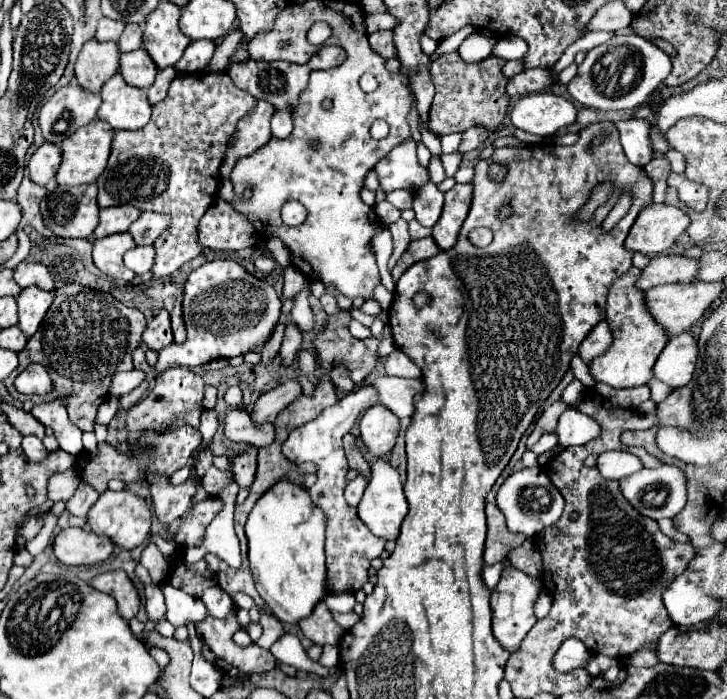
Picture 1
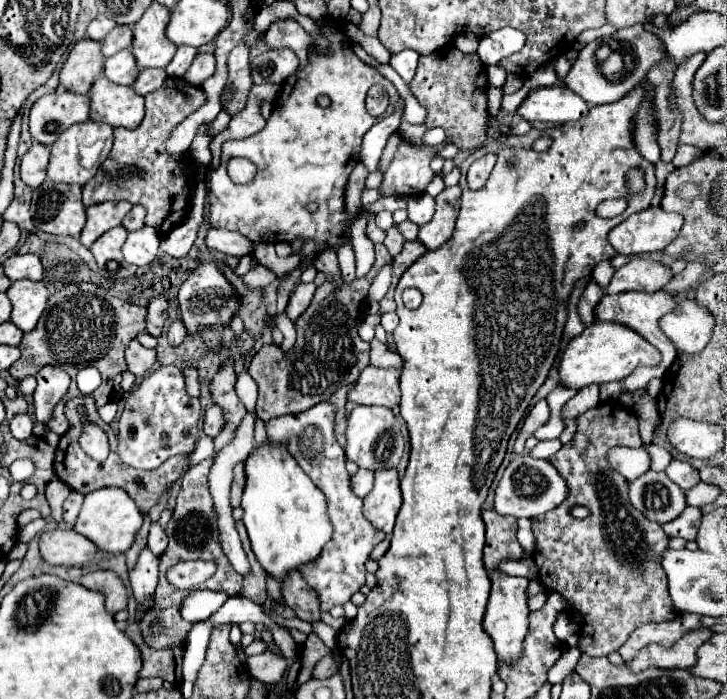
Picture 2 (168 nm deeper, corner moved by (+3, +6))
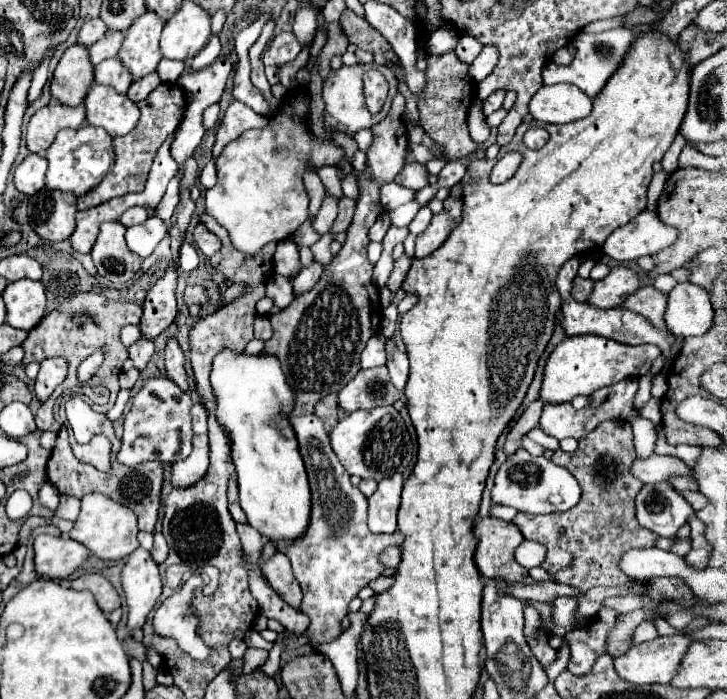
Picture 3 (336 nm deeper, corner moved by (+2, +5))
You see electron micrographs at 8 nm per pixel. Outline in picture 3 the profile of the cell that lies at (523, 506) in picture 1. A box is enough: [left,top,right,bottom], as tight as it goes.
[493,450,581,514]

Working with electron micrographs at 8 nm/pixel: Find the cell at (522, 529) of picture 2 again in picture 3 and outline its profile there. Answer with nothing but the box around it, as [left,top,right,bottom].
[491,506,517,522]

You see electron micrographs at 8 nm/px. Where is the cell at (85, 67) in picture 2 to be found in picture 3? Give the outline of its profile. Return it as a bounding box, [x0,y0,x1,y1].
[51,44,95,106]

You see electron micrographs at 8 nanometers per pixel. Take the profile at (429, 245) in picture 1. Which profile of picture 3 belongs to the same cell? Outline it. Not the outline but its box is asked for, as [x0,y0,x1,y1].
[387,254,411,302]

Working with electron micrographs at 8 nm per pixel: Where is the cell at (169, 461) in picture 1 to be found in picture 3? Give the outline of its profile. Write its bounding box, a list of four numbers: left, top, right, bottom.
[47,430,163,532]

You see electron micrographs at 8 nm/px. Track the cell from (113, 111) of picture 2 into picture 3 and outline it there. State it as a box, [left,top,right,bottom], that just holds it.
[83,84,139,136]

